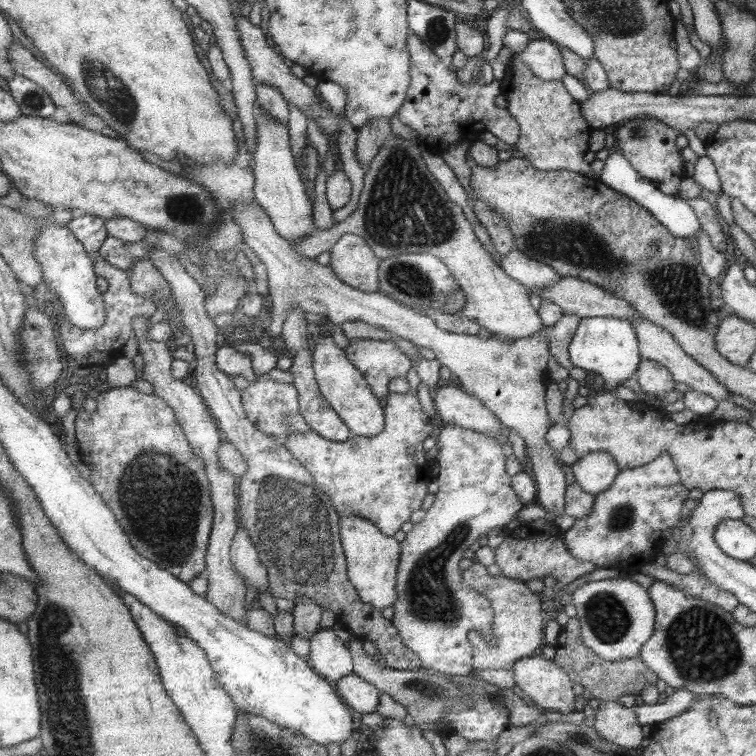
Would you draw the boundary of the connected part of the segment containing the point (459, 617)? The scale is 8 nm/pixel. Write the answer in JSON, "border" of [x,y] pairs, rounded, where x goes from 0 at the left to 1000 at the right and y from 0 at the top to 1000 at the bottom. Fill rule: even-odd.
{"border":[[[598,562],[586,563],[573,597],[579,648],[574,653],[570,669],[554,690],[536,705],[529,718],[529,743],[524,758],[525,795],[520,799],[521,813],[519,828],[525,833],[530,848],[556,872],[556,881],[570,888],[597,892],[599,894],[620,893],[624,884],[624,853],[619,847],[619,836],[630,835],[639,848],[653,852],[649,839],[653,816],[644,791],[619,779],[610,770],[607,749],[604,749],[612,728],[627,717],[636,706],[644,706],[651,698],[667,697],[681,685],[681,679],[692,667],[679,647],[673,647],[673,630],[665,622],[665,598],[655,579]]]}

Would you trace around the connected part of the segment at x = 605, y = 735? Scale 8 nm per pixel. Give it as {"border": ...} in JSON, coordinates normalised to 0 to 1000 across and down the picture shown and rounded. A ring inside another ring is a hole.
{"border":[[[795,927],[784,950],[783,962],[796,978],[815,984],[819,989],[840,989],[849,978],[848,959],[837,935],[827,937],[817,927]]]}

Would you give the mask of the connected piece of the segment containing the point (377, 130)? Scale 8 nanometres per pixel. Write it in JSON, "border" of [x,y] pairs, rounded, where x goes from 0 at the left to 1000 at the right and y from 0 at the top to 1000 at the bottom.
{"border":[[[509,156],[488,159],[488,164],[471,169],[470,209],[472,216],[481,225],[488,220],[488,214],[499,205],[507,188],[517,179],[517,169]]]}

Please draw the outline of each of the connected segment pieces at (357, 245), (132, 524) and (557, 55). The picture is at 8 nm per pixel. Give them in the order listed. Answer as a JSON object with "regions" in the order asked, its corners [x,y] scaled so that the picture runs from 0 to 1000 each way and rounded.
{"regions":[[[[451,311],[437,328],[435,354],[464,381],[489,388],[500,384],[503,341],[476,312]]],[[[171,511],[140,515],[124,528],[127,529],[126,542],[115,545],[107,540],[98,554],[98,582],[103,590],[106,611],[112,614],[119,622],[118,635],[122,636],[123,646],[127,647],[128,652],[132,652],[138,665],[148,673],[153,687],[169,708],[169,714],[175,718],[175,724],[185,731],[185,735],[194,737],[197,742],[202,742],[202,746],[221,754],[234,767],[249,772],[271,753],[275,709],[279,706],[283,683],[278,640],[271,626],[269,608],[265,608],[265,604],[254,598],[253,589],[249,586],[249,581],[243,575],[243,570],[238,565],[228,540],[224,540],[222,533],[213,529],[213,525],[205,520],[190,521]]],[[[722,49],[702,52],[679,77],[693,82],[716,107],[742,107],[747,101],[745,75],[737,58]]]]}

